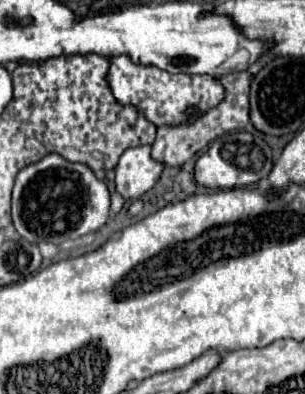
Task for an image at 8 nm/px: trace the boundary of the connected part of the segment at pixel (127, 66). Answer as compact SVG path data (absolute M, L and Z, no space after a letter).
M115 56L115 60L111 60L107 80L121 104L139 108L139 112L143 112L143 116L155 126L187 122L189 118L185 116L185 110L189 106L197 106L203 114L207 108L223 100L223 88L213 82L213 76L171 76L167 72L159 72L159 68L139 68L137 64L131 64L127 56Z

